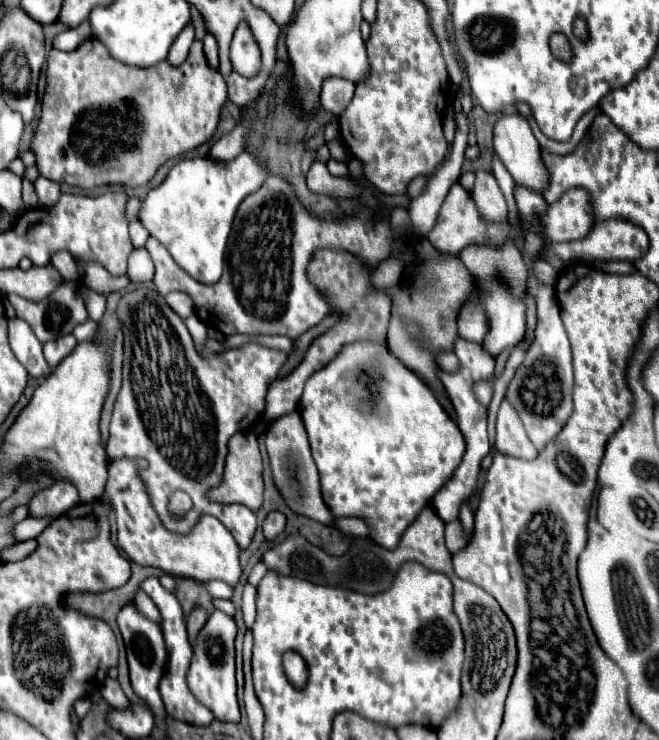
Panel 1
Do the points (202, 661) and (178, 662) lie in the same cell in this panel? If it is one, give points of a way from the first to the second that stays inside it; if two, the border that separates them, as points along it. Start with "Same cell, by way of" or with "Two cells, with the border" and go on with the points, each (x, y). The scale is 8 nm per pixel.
Two cells, with the border (193, 646), (193, 659), (187, 674), (187, 684), (195, 698), (213, 712), (215, 719)

